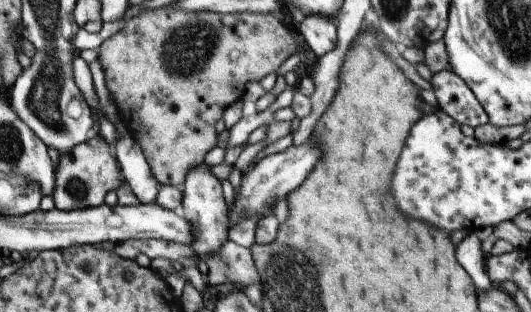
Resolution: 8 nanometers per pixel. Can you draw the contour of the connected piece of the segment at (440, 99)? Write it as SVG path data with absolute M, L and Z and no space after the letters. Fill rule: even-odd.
M449 67L432 74L430 80L438 109L458 124L474 129L486 124L488 117L465 82Z

